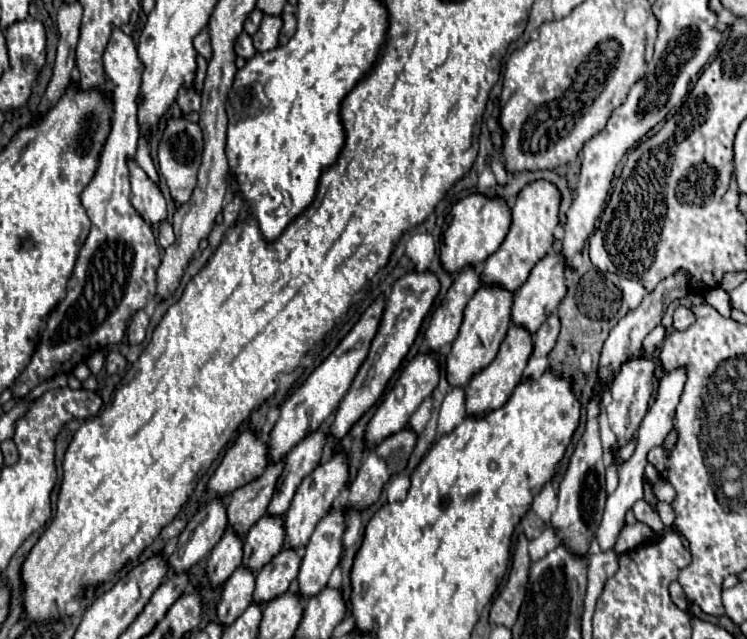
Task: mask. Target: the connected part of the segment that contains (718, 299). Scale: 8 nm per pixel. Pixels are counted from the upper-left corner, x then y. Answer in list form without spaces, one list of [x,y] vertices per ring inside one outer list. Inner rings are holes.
[[[717,287],[717,289],[711,289],[711,291],[707,291],[705,293],[705,301],[711,305],[711,307],[715,307],[723,317],[729,317],[731,315],[731,305],[729,305],[729,295],[721,289],[721,287]]]

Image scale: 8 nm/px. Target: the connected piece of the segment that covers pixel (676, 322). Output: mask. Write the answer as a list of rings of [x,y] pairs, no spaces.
[[[679,305],[679,307],[673,311],[673,329],[685,331],[689,325],[693,325],[693,321],[695,321],[695,315],[693,315],[687,307]]]

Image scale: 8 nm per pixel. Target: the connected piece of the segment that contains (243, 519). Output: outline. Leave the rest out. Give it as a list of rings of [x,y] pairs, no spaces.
[[[283,461],[269,463],[259,479],[247,483],[245,487],[241,487],[229,497],[225,505],[229,527],[239,527],[239,531],[243,531],[245,537],[247,531],[267,513],[267,505],[275,491],[281,469],[283,469]]]

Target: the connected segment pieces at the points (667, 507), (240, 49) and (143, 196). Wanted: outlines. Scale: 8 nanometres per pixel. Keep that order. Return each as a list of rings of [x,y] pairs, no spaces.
[[[657,500],[657,512],[666,525],[671,525],[671,521],[675,519],[675,511],[669,503],[660,502]]]
[[[243,33],[237,41],[235,41],[235,53],[239,55],[239,57],[243,57],[243,59],[251,59],[257,51],[255,51],[255,47],[253,47],[253,43],[251,43],[251,37],[247,35],[247,33]]]
[[[129,161],[129,171],[131,171],[131,185],[133,185],[131,205],[135,207],[135,211],[149,225],[157,225],[165,221],[167,209],[165,209],[165,199],[159,187],[153,185],[153,181],[145,175],[145,171],[137,163]]]

